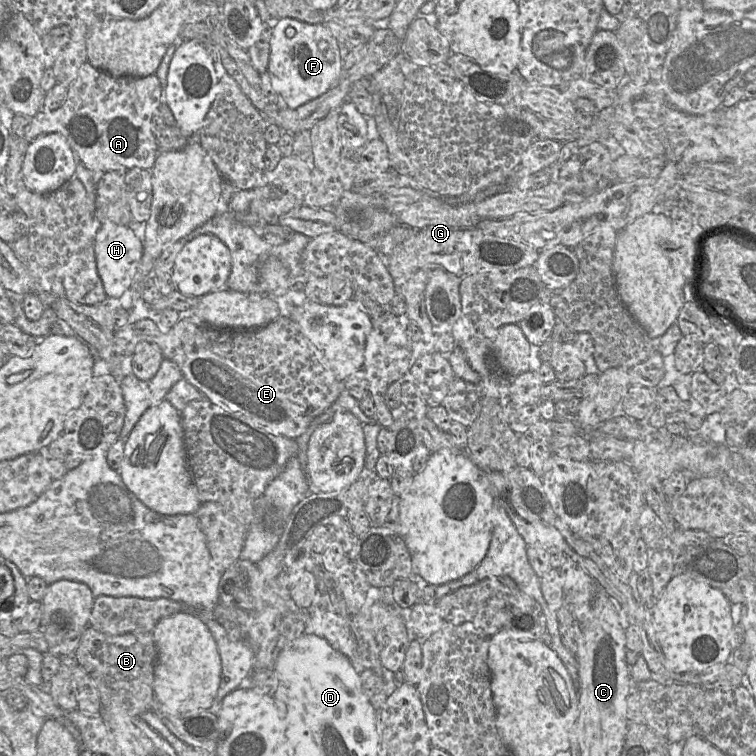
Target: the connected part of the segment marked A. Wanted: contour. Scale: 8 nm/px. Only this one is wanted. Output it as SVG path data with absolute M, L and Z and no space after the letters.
M88 60L79 69L77 78L69 85L65 103L57 110L40 110L30 119L24 136L27 143L48 133L60 133L73 149L77 160L95 176L109 171L128 171L140 168L150 171L159 154L159 147L152 131L152 119L159 112L161 84L157 76L114 77L94 67Z

